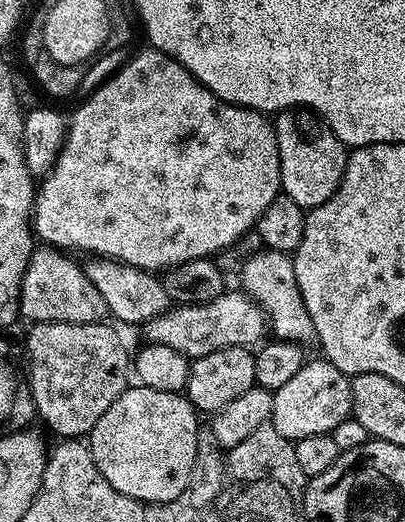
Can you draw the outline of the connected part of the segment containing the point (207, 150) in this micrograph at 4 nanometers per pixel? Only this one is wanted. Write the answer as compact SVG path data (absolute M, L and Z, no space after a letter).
M147 50L141 55L134 56L109 83L102 84L85 101L84 107L78 108L73 115L70 115L64 147L51 171L43 176L36 192L36 205L32 208L31 224L35 238L41 244L63 249L68 253L89 251L89 256L92 257L116 259L119 263L128 263L142 271L160 273L165 269L181 267L183 263L192 263L196 259L216 257L219 251L234 246L247 231L251 232L259 221L260 214L276 200L277 195L281 194L280 154L276 128L265 112L240 107L236 103L227 103L218 98L213 91L206 89L206 85L202 85L194 78L177 59L171 59L162 51Z

